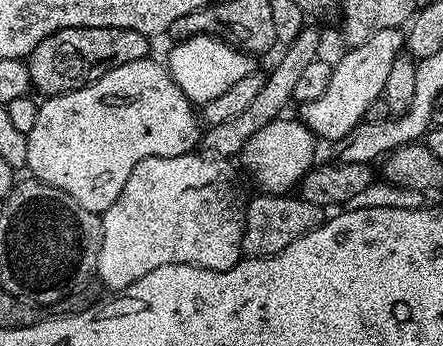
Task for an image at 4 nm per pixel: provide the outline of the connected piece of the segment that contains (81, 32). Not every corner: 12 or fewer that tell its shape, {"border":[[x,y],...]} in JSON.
{"border":[[52,33],[27,58],[41,95],[75,91],[146,60],[144,33]]}

